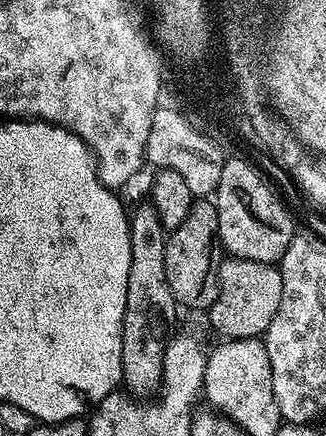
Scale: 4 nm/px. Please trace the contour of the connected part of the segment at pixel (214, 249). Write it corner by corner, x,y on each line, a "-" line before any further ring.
195,198
188,209
188,217
180,221
178,228
169,232
164,249
164,273
168,273
168,289
172,289
172,297
179,308
191,307
194,311
205,312
216,301
218,296
218,264
224,252
218,241
220,217
216,205
209,198

